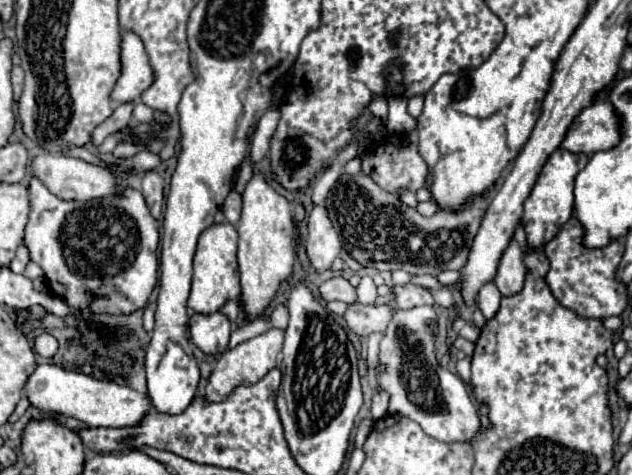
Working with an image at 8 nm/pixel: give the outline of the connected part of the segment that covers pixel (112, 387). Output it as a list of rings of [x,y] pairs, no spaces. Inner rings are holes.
[[[38,365],[34,373],[26,379],[26,395],[30,405],[38,407],[44,413],[58,413],[66,417],[74,417],[88,427],[124,427],[138,425],[142,417],[148,413],[150,399],[136,389],[122,387],[110,381],[98,381],[90,375],[68,371],[58,365]]]

